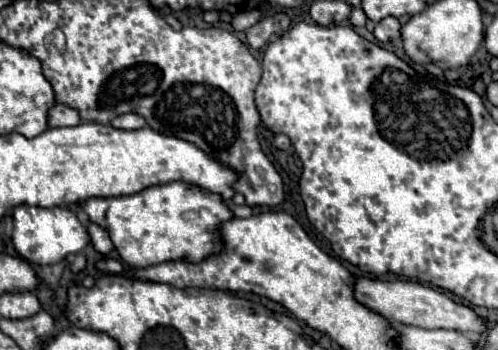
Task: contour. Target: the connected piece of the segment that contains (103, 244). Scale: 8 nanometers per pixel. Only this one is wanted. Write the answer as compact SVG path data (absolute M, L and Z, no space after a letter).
M89 223L89 225L87 225L87 231L89 231L89 235L91 235L93 247L95 247L101 255L109 255L111 249L113 249L113 243L111 243L107 231L105 231L103 227L95 225L95 223Z

